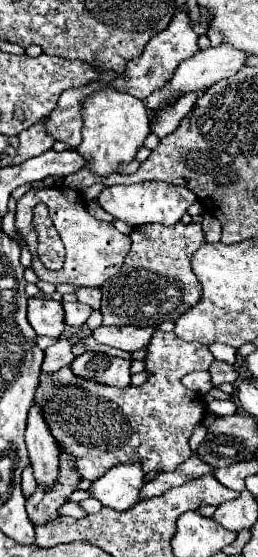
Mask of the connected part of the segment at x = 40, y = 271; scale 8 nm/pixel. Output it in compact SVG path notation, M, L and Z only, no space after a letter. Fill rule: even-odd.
M54 185L54 187L44 187L44 189L30 189L28 193L24 193L18 199L18 207L16 207L16 229L20 231L20 235L26 239L28 249L32 253L32 269L38 275L40 281L48 281L54 285L60 283L76 283L80 287L100 287L106 279L114 277L128 251L130 251L130 237L122 235L112 223L106 221L98 221L94 219L84 205L84 197L78 195L78 191L66 187L66 185ZM36 203L44 203L48 207L50 219L60 235L60 239L64 241L66 247L66 261L64 267L60 271L50 271L42 265L42 261L38 259L36 253L36 235L34 235L34 215L32 209Z

